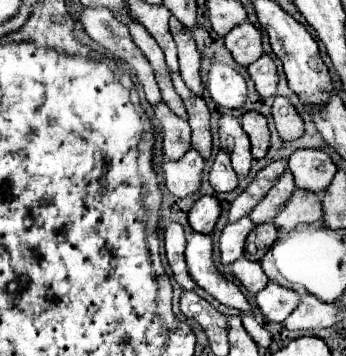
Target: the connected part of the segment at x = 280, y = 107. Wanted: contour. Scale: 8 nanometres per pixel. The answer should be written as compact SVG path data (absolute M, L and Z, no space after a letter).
M276 96L272 106L272 116L282 140L296 140L304 134L304 122L296 112L296 108L288 102L288 98Z

